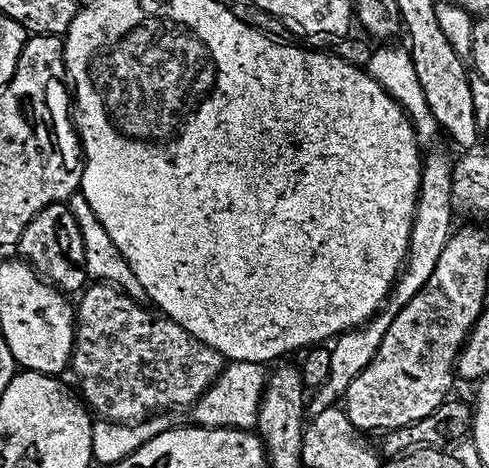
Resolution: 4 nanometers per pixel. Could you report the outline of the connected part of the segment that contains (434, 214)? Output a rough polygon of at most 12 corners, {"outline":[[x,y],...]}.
{"outline":[[451,162],[423,164],[408,258],[364,326],[331,344],[310,407],[325,411],[430,281],[454,230]]}

